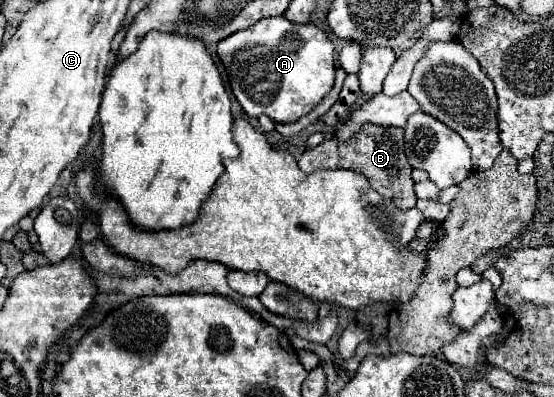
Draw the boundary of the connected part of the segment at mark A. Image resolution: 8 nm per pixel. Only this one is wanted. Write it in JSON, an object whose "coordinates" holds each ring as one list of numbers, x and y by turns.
{"coordinates":[[267,17,267,19,259,21,259,23,255,23,253,29,245,29,245,31,239,31,239,33,233,33,231,37,227,37,223,43,217,45,217,53,219,53,219,57,221,57,221,61,223,61,225,69,227,69,229,83,231,83,231,89,233,89,235,97,239,99,239,103,241,103,243,111,247,113,247,117,253,117,253,119,257,119,259,115,269,115,275,123,295,123,297,119,301,119,303,115,313,111,321,103,321,99,333,89,333,81,335,81,335,47,329,41,327,33,323,29,311,25,311,23,301,25,301,23,291,23,285,17]]}

